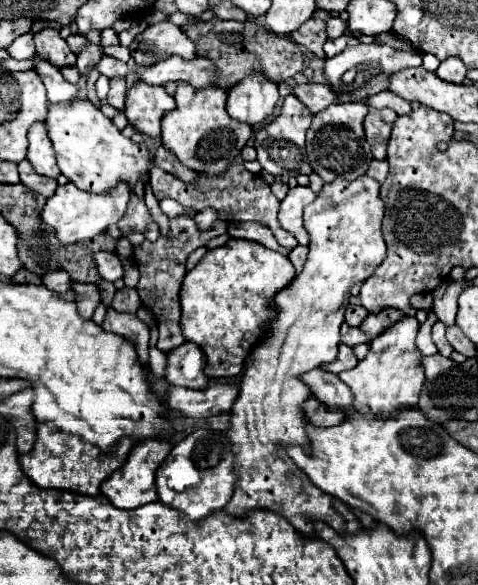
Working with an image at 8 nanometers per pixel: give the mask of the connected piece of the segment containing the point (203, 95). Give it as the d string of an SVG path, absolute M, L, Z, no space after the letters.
M179 82L179 88L175 92L177 108L167 112L161 120L161 142L163 146L177 156L177 160L207 176L221 176L227 166L235 162L235 158L241 154L243 146L251 138L251 126L237 122L229 118L225 112L227 92L219 88L203 88L195 90L185 82Z

